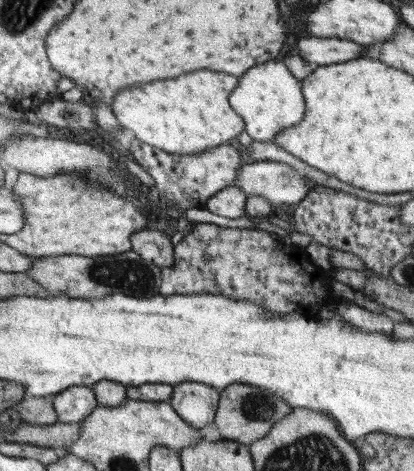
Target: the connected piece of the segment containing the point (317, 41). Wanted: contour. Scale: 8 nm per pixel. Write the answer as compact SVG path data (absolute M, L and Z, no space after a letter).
M308 37L296 43L296 53L308 63L318 63L318 67L338 65L358 59L364 55L364 49L366 47L354 41L338 39L338 37Z

